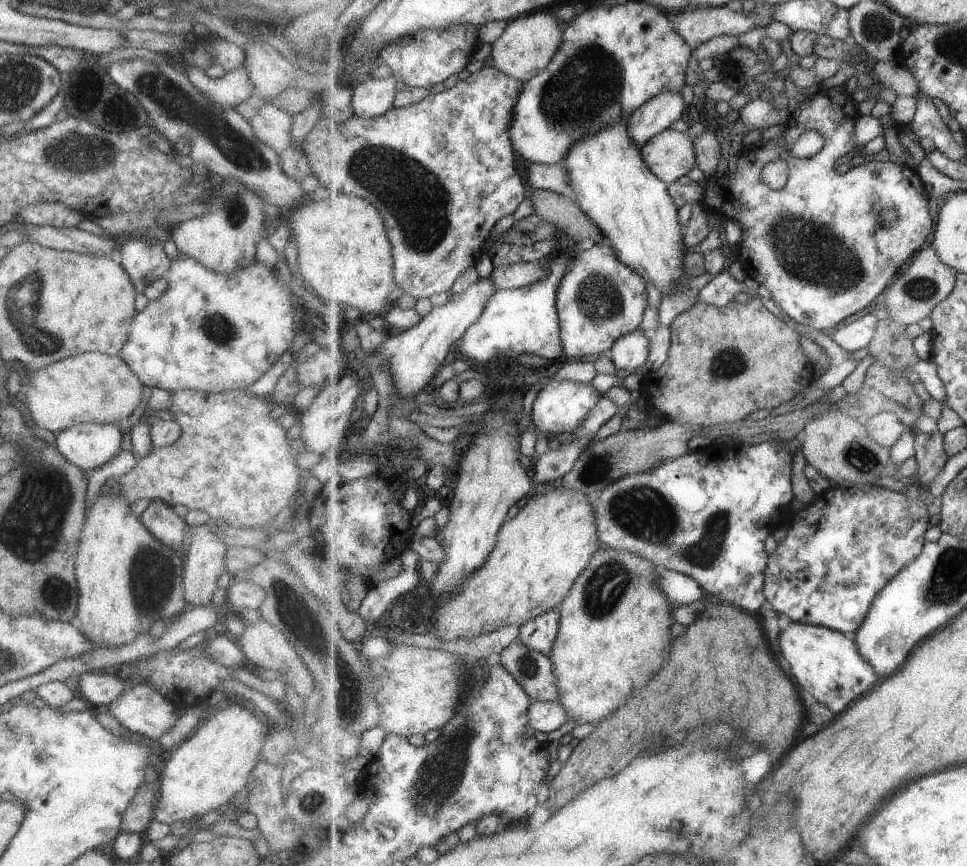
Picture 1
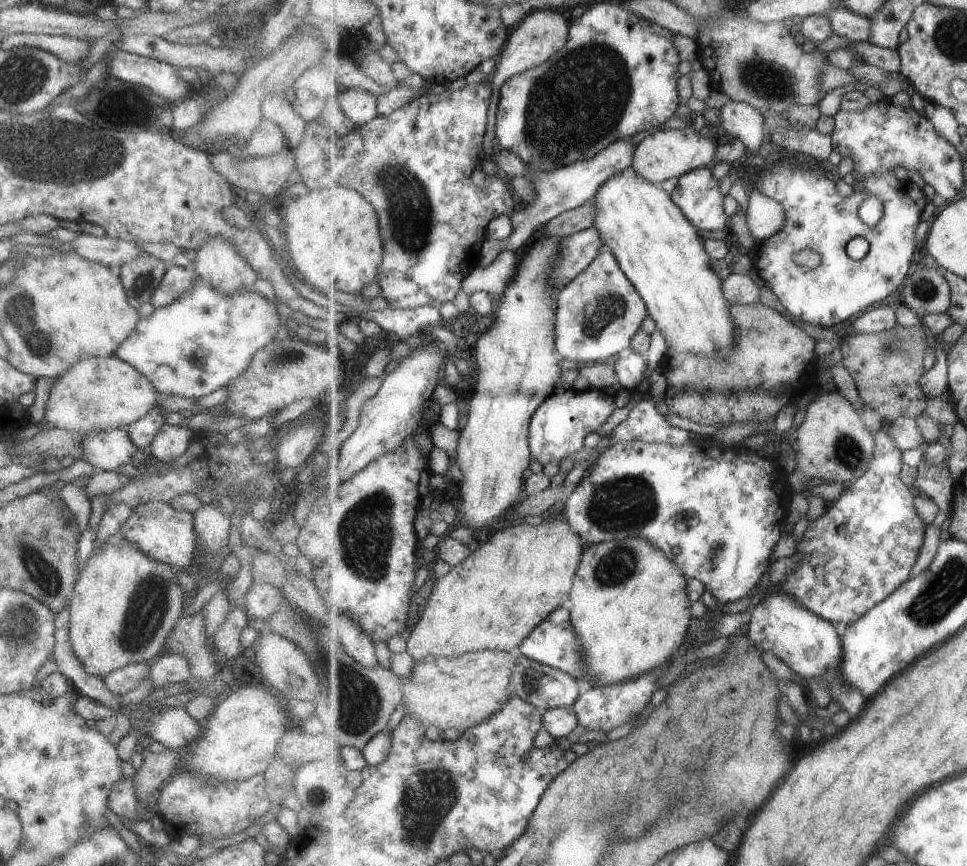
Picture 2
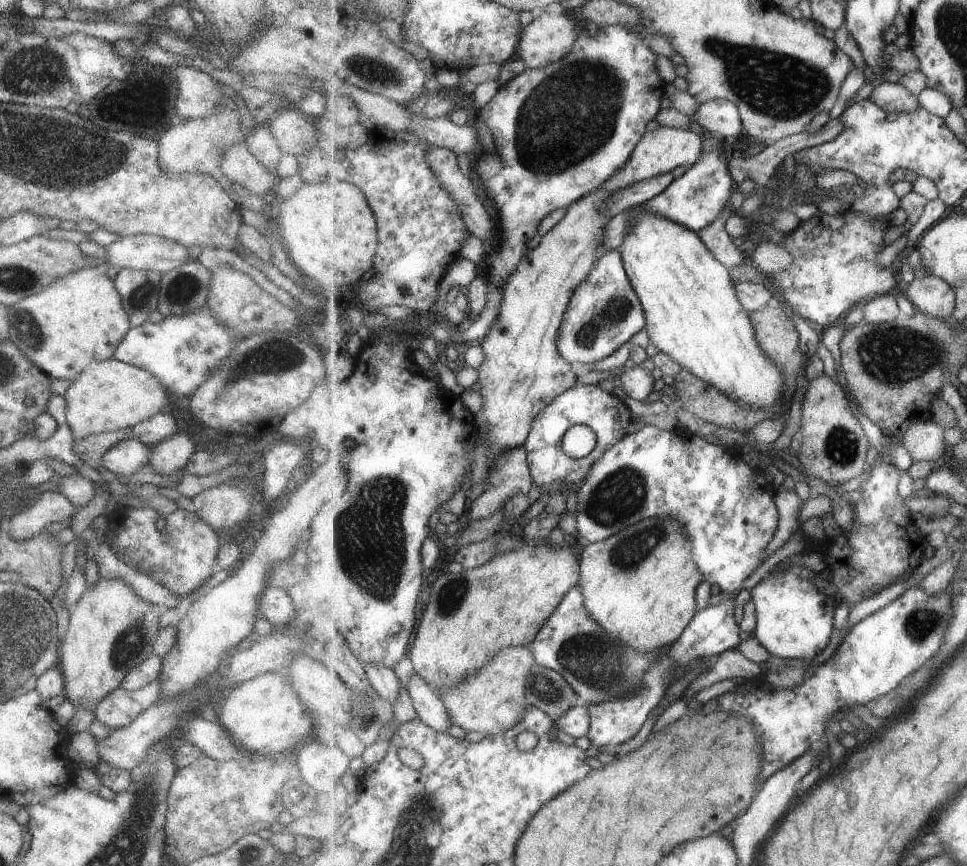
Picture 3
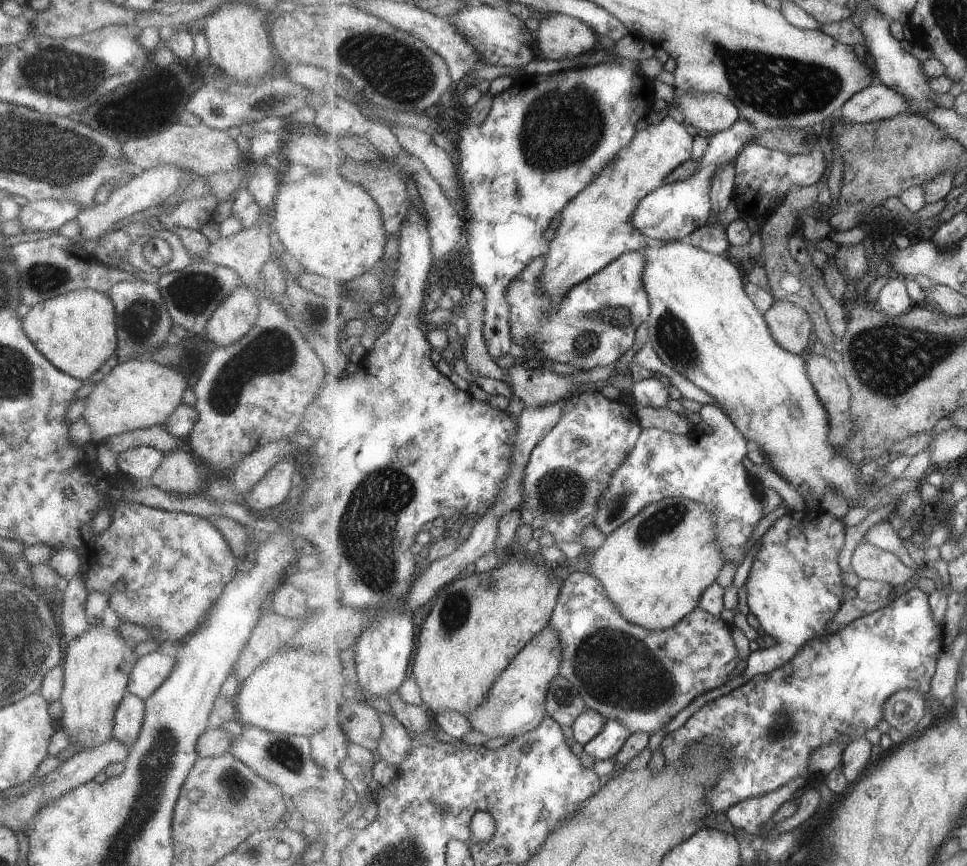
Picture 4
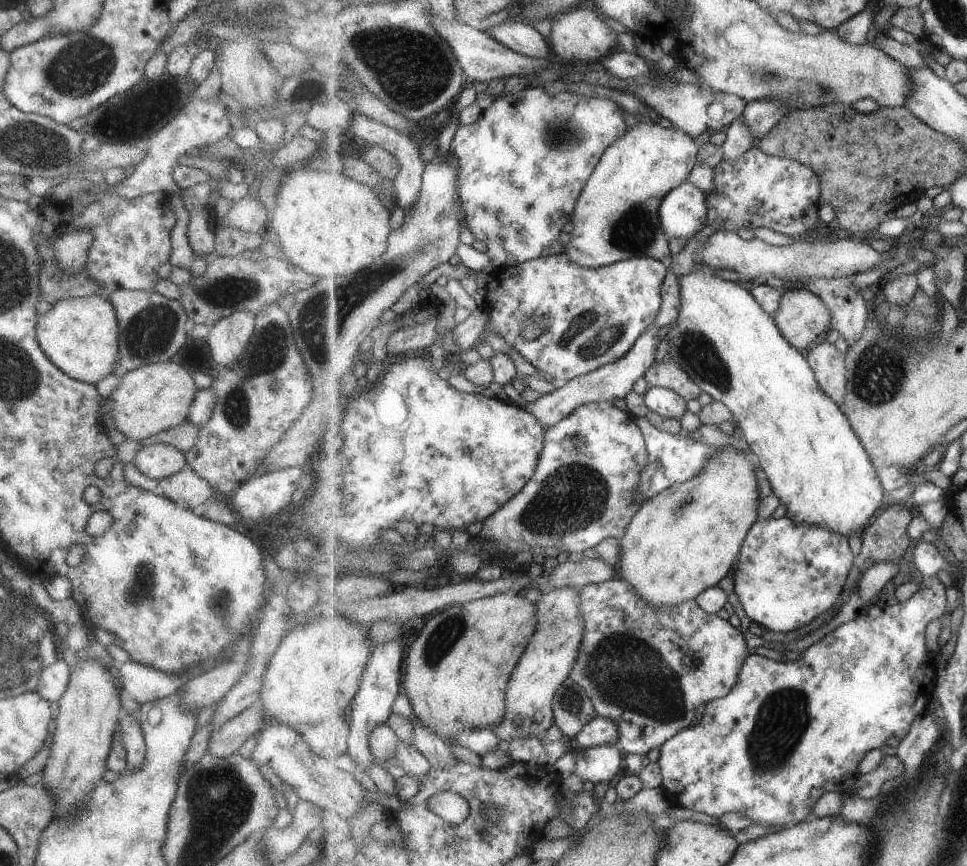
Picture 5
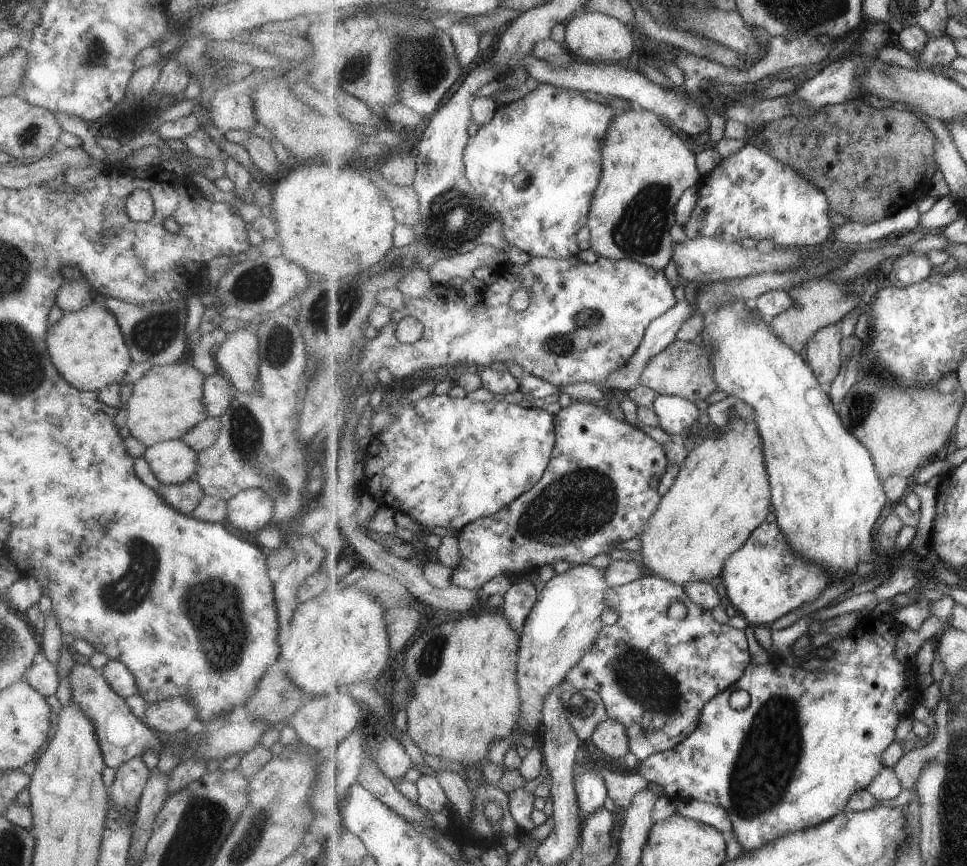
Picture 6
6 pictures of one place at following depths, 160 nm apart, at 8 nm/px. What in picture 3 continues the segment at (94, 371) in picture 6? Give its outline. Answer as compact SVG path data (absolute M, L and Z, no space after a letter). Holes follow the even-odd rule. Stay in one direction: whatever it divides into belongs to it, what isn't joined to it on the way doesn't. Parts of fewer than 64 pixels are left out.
M109 263L80 268L57 277L50 285L8 307L8 336L41 372L72 381L89 364L107 360L130 329L119 295L109 276Z

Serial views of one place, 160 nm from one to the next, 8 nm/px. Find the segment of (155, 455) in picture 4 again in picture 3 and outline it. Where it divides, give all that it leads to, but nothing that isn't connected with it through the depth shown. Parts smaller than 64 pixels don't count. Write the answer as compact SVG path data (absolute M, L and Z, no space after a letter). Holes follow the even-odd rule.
M127 438L113 445L97 461L113 474L131 476L148 465L150 446L137 439Z

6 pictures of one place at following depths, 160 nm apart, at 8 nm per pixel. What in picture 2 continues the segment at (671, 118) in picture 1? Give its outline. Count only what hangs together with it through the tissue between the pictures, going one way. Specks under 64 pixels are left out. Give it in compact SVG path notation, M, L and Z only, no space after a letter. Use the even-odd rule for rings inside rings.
M631 138L627 141L617 141L612 144L609 149L602 150L596 157L585 159L584 161L575 161L570 165L555 169L550 173L545 171L537 171L534 167L528 167L520 156L509 152L501 147L493 148L492 160L496 164L500 172L506 171L509 176L517 175L528 178L534 184L534 189L537 191L537 198L525 206L523 210L521 206L517 208L517 214L511 218L514 224L515 232L512 237L506 241L498 241L486 239L482 248L482 258L479 262L479 267L490 267L493 261L499 256L499 253L505 249L512 251L525 246L531 236L535 234L535 230L543 228L551 219L559 216L562 212L577 208L587 201L591 200L599 192L599 189L612 177L623 174L630 170L633 161L635 148L631 146Z

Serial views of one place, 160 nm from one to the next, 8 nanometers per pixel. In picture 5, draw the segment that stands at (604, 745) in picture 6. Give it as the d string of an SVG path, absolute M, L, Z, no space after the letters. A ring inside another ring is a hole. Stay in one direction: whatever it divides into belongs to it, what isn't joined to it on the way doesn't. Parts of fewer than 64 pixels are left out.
M597 715L572 743L576 748L600 747L617 743L621 735L622 730L612 718Z

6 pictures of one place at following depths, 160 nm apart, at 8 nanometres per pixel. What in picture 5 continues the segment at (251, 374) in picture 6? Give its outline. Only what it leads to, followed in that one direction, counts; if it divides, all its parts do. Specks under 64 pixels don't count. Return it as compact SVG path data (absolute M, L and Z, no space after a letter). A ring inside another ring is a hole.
M232 312L210 327L204 340L208 344L211 360L217 368L227 369L236 364L249 344L254 329L254 314Z

